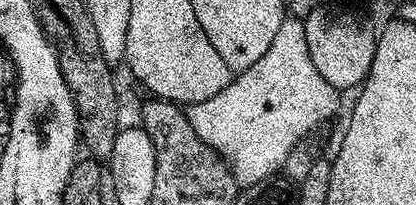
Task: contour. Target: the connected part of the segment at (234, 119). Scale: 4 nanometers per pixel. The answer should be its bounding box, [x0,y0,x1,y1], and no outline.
[186,18,340,188]

